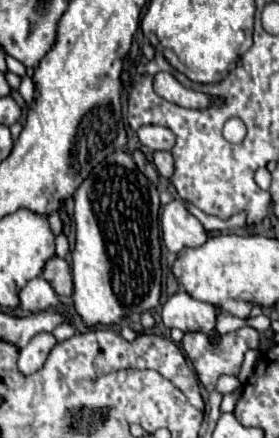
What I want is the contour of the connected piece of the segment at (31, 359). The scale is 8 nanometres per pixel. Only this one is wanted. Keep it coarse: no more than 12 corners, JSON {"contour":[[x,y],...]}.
{"contour":[[50,332],[36,334],[18,356],[20,372],[40,370],[54,346]]}

